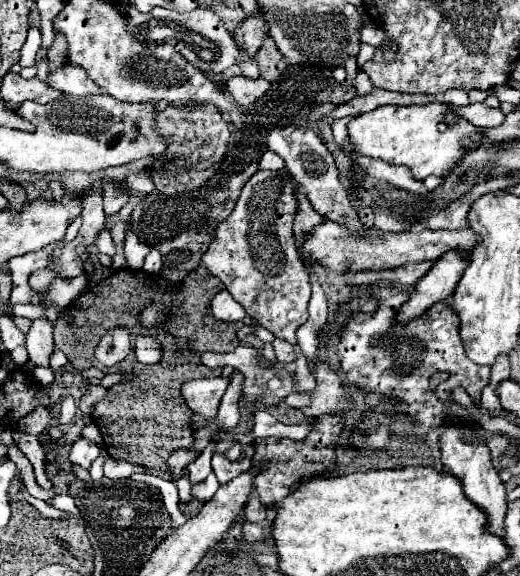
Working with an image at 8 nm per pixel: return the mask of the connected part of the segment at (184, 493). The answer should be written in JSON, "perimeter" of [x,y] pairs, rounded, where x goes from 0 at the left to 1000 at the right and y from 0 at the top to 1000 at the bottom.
{"perimeter":[[[354,825],[344,833],[333,835],[333,839],[342,847],[344,872],[358,878],[367,866],[369,840],[363,835],[363,826]]]}

